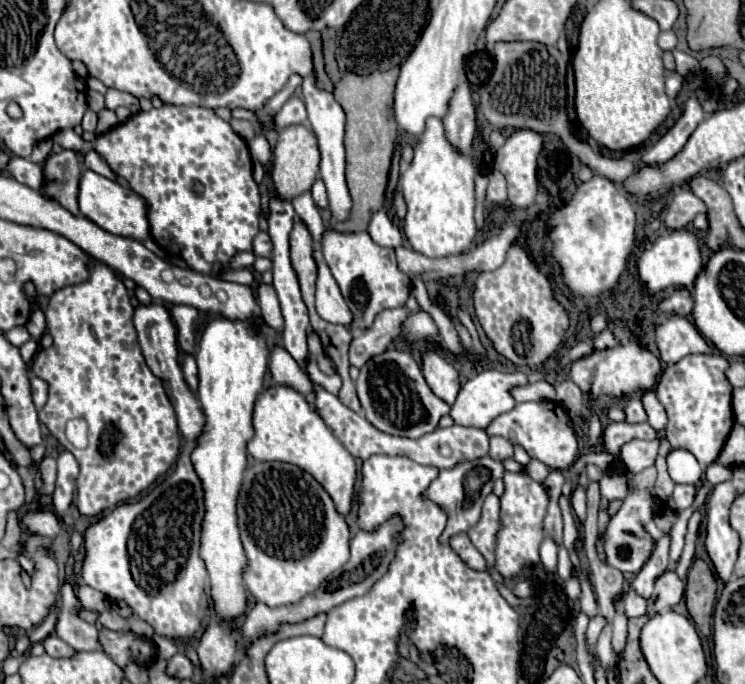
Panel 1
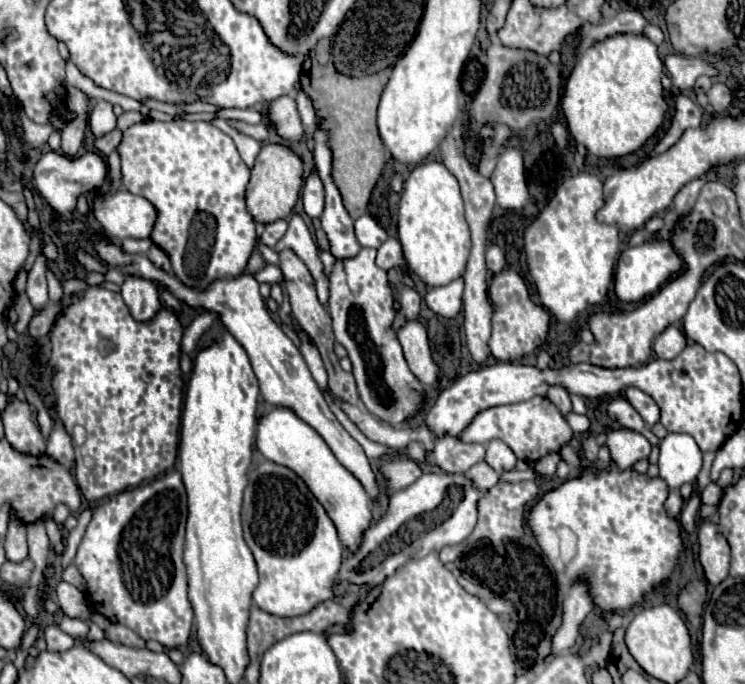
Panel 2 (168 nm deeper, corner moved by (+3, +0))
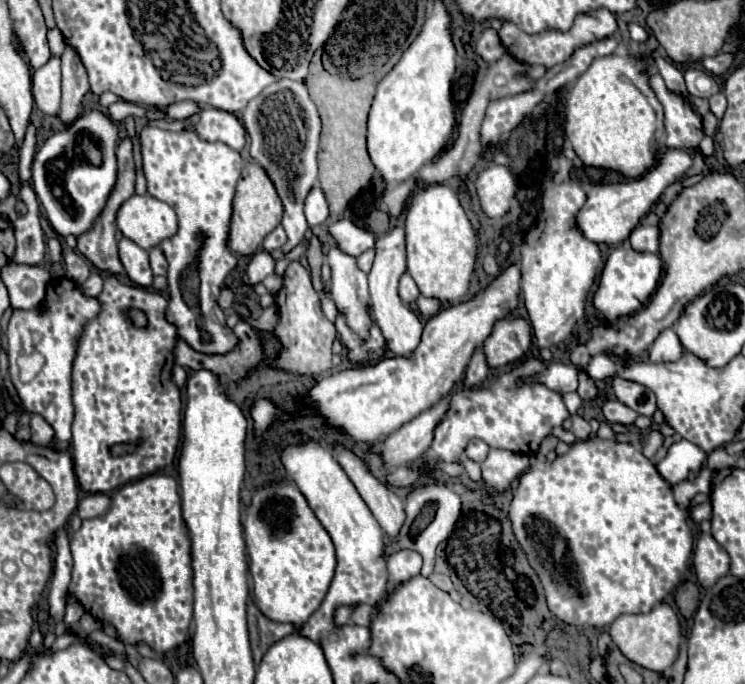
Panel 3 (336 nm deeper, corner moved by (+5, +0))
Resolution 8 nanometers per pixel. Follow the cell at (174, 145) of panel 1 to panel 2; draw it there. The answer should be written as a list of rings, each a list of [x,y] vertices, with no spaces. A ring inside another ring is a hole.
[[[146,120],[130,126],[124,132],[118,154],[122,158],[124,188],[132,194],[144,196],[156,206],[158,218],[152,232],[152,242],[168,254],[172,272],[184,286],[204,290],[214,280],[234,278],[244,272],[256,242],[254,220],[246,210],[246,184],[250,170],[228,134],[208,122]]]

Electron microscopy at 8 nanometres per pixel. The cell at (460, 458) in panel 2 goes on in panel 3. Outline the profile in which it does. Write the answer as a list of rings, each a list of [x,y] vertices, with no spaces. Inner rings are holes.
[[[472,440],[468,446],[466,446],[466,456],[474,462],[482,462],[488,454],[488,446],[482,442],[482,440]]]

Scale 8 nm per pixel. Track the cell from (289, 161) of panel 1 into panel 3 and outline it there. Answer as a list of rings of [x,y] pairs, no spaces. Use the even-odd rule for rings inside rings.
[[[248,162],[242,170],[242,178],[238,180],[236,186],[236,196],[234,196],[234,220],[230,224],[230,248],[238,254],[254,254],[260,246],[262,240],[268,232],[272,232],[284,214],[282,200],[274,188],[274,182],[270,180],[268,172],[258,164],[258,162]]]

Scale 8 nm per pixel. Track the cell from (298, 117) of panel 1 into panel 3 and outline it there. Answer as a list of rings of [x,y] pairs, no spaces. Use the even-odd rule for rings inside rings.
[[[204,108],[194,132],[198,132],[198,136],[206,142],[220,140],[234,150],[242,150],[246,144],[246,128],[242,122],[234,114],[218,108]]]

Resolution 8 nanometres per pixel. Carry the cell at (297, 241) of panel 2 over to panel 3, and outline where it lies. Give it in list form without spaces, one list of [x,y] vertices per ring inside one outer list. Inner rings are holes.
[[[280,80],[264,88],[244,110],[244,128],[252,138],[250,154],[274,180],[278,194],[284,204],[284,218],[282,226],[286,230],[288,242],[284,244],[284,252],[296,248],[308,230],[304,218],[304,198],[314,184],[318,184],[318,166],[316,166],[316,152],[318,152],[318,134],[320,134],[320,116],[314,102],[308,96],[304,82],[296,80]]]

